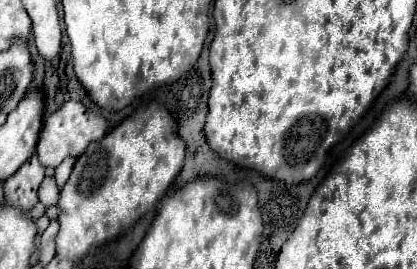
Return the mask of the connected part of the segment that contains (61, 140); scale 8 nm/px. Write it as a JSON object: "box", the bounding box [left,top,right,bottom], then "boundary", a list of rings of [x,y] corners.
{"box":[37,102,109,168],"boundary":[[[65,102],[55,114],[45,118],[45,126],[43,126],[43,132],[41,132],[41,138],[37,144],[39,162],[45,168],[47,166],[57,168],[63,162],[63,158],[67,158],[67,156],[79,158],[85,152],[87,144],[101,140],[107,134],[107,130],[109,130],[107,118],[103,118],[95,108],[87,108],[81,102]]]}

